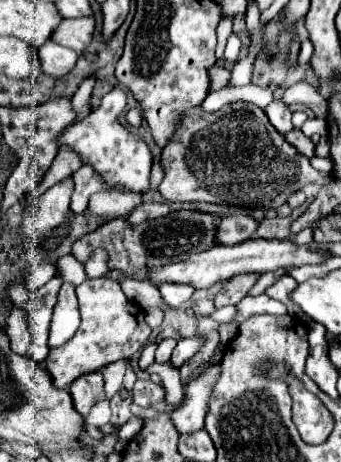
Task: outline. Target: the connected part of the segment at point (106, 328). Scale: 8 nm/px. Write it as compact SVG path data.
M113 279L83 281L77 287L77 299L79 299L79 311L81 311L81 325L77 333L63 347L51 349L45 361L55 387L61 387L61 389L67 389L83 373L93 373L113 361L129 359L147 343L151 335L151 329L145 323L143 309L133 305L125 297L117 281Z

